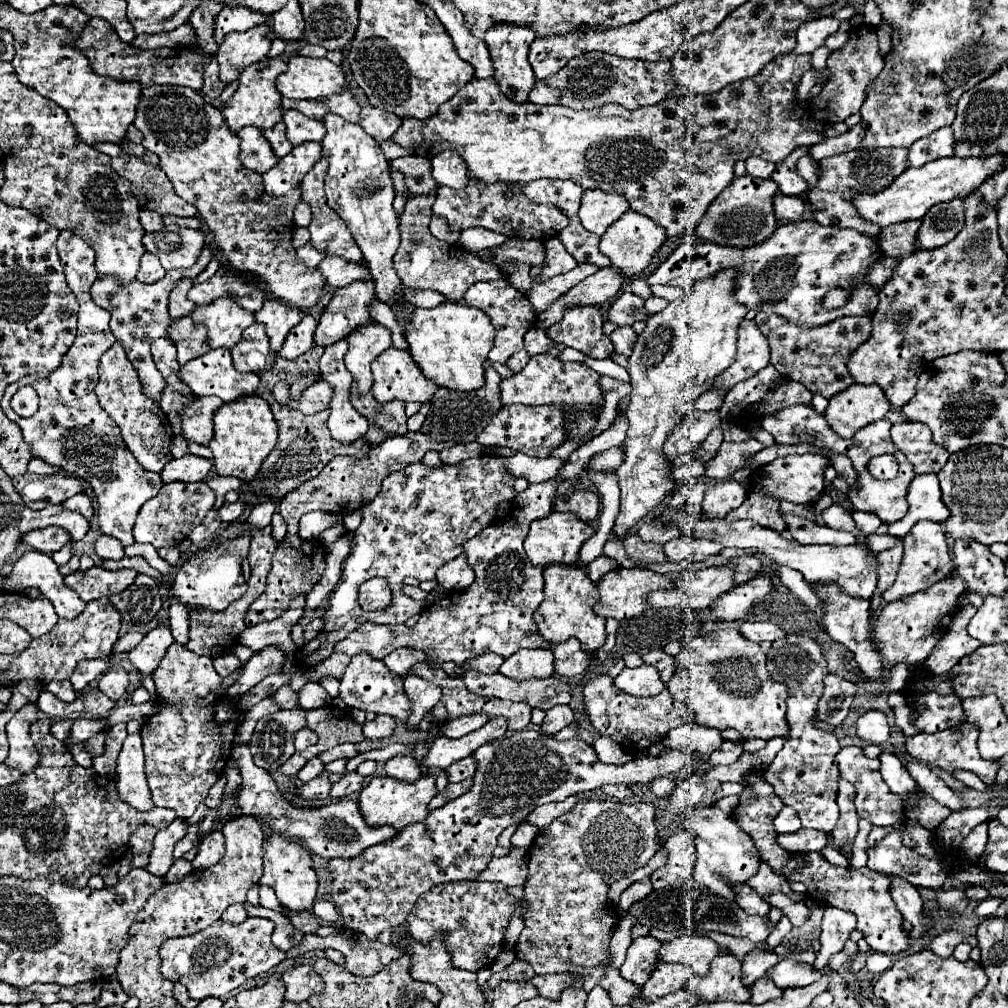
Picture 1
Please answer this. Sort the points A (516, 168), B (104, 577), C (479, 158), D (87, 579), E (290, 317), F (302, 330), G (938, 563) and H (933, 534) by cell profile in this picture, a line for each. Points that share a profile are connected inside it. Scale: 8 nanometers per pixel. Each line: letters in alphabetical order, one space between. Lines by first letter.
A C
B D
E
F
G H

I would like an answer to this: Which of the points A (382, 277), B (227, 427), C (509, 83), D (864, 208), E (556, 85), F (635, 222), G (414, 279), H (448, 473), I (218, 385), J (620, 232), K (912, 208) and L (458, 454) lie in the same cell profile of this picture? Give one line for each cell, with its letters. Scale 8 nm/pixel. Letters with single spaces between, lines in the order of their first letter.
A
B
C
D K
E
F J
G
H
I
L

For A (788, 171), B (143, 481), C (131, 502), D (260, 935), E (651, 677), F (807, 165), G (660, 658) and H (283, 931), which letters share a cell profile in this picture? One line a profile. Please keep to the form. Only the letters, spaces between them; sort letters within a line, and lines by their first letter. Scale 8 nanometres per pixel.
A
B C
D
E
F
G
H

